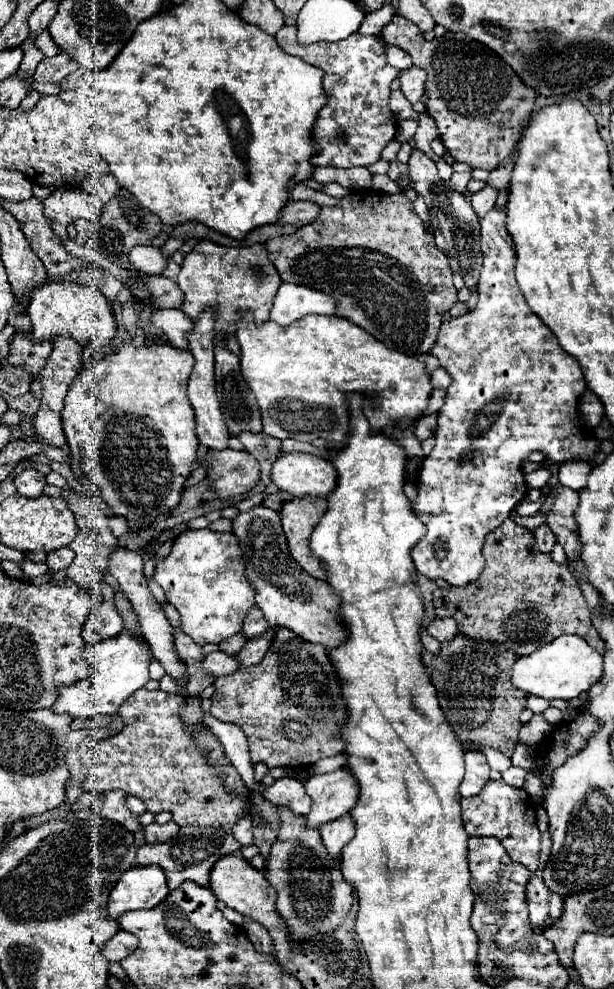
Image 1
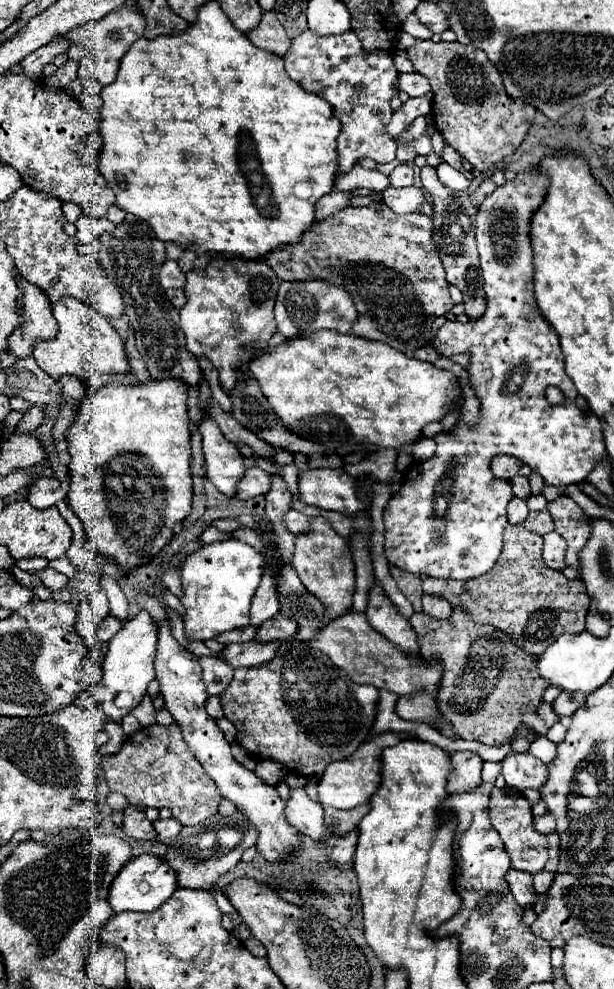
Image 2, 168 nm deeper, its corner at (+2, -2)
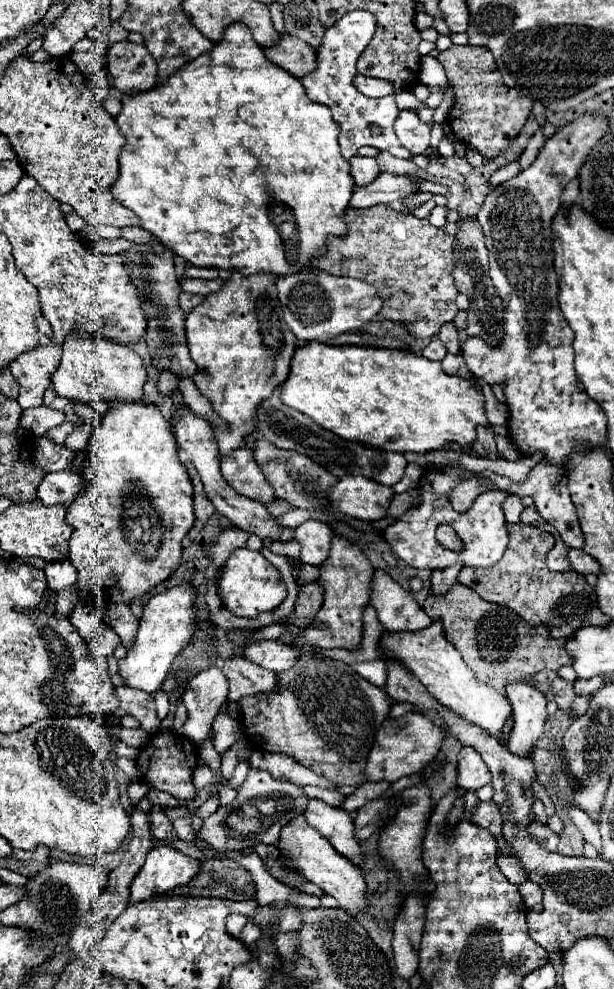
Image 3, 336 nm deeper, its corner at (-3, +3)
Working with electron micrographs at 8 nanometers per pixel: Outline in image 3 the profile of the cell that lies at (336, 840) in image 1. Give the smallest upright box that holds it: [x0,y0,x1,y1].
[343,781,389,813]

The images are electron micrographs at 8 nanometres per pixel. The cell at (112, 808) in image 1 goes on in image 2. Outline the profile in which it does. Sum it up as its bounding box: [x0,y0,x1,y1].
[122,806,156,840]

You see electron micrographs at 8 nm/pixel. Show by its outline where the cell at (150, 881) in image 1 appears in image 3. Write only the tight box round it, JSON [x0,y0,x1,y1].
[131,845,201,901]

